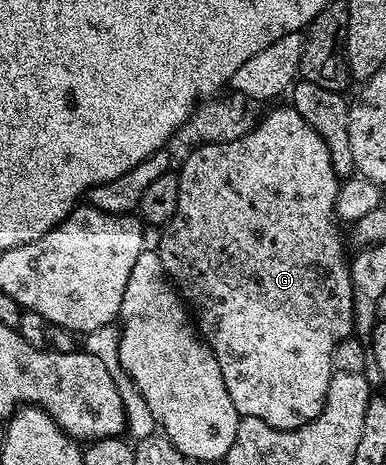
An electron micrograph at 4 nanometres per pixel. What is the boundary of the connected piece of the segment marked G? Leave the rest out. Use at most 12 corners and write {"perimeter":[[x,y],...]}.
{"perimeter":[[290,104],[178,167],[164,271],[245,418],[354,334],[341,179]]}

